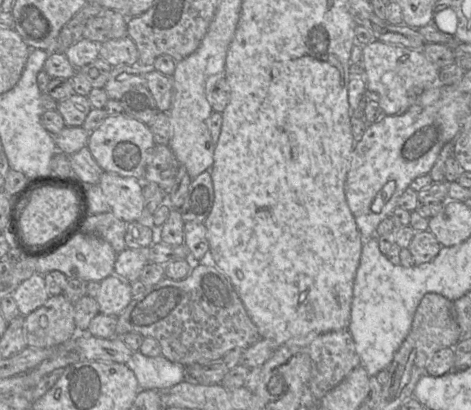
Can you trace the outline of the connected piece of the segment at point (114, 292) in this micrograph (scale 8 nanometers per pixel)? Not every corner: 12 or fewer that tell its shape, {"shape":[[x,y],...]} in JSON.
{"shape":[[112,274],[100,282],[99,312],[120,315],[132,301],[131,283]]}

